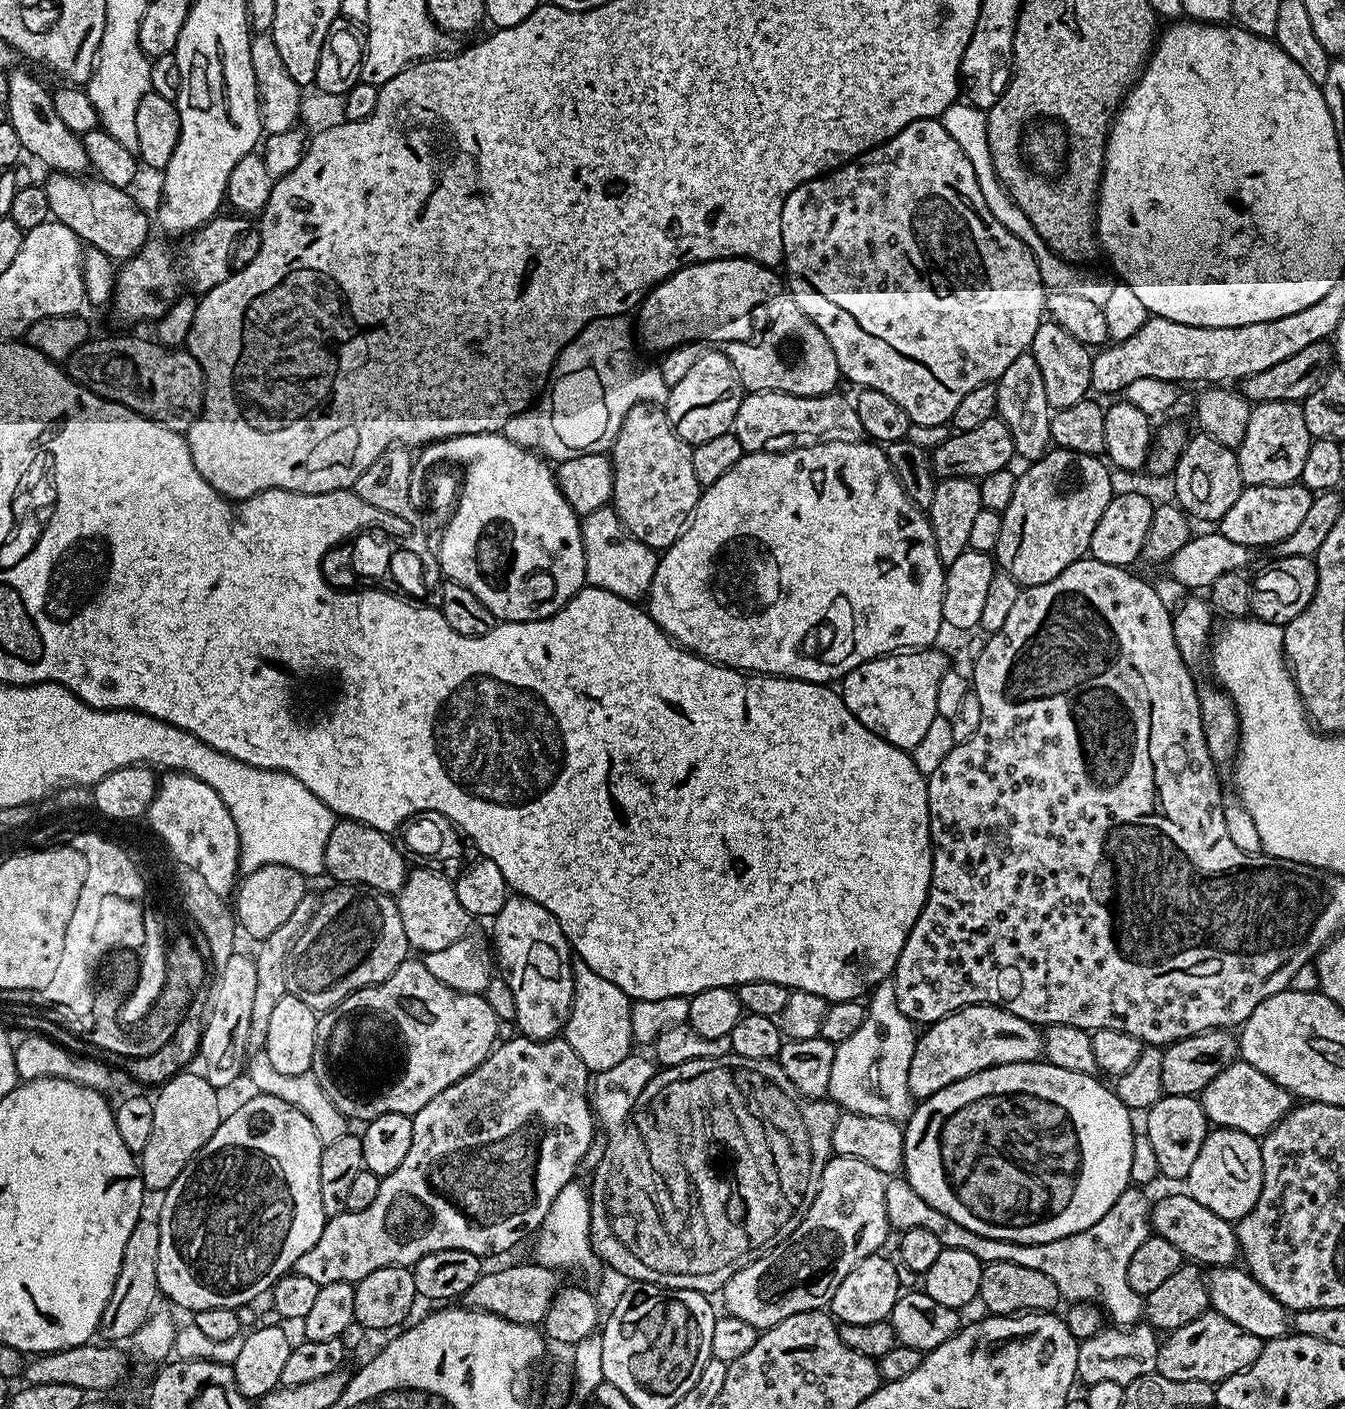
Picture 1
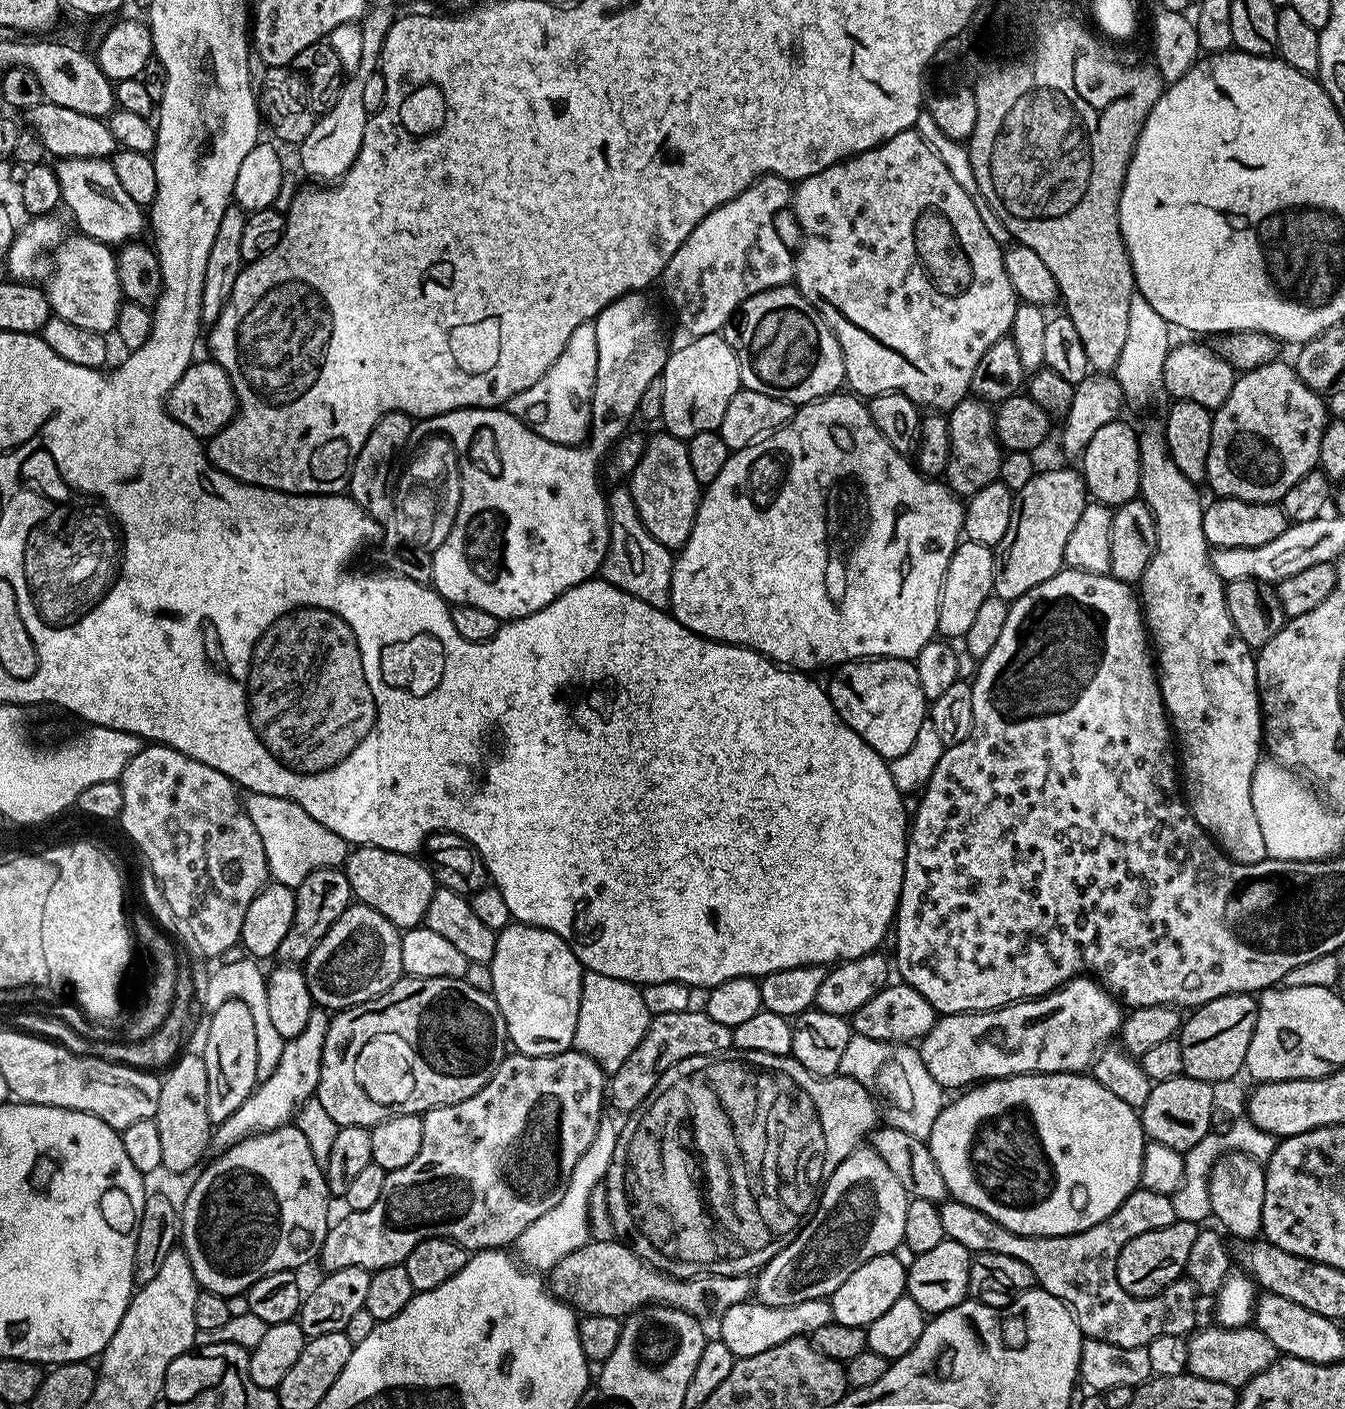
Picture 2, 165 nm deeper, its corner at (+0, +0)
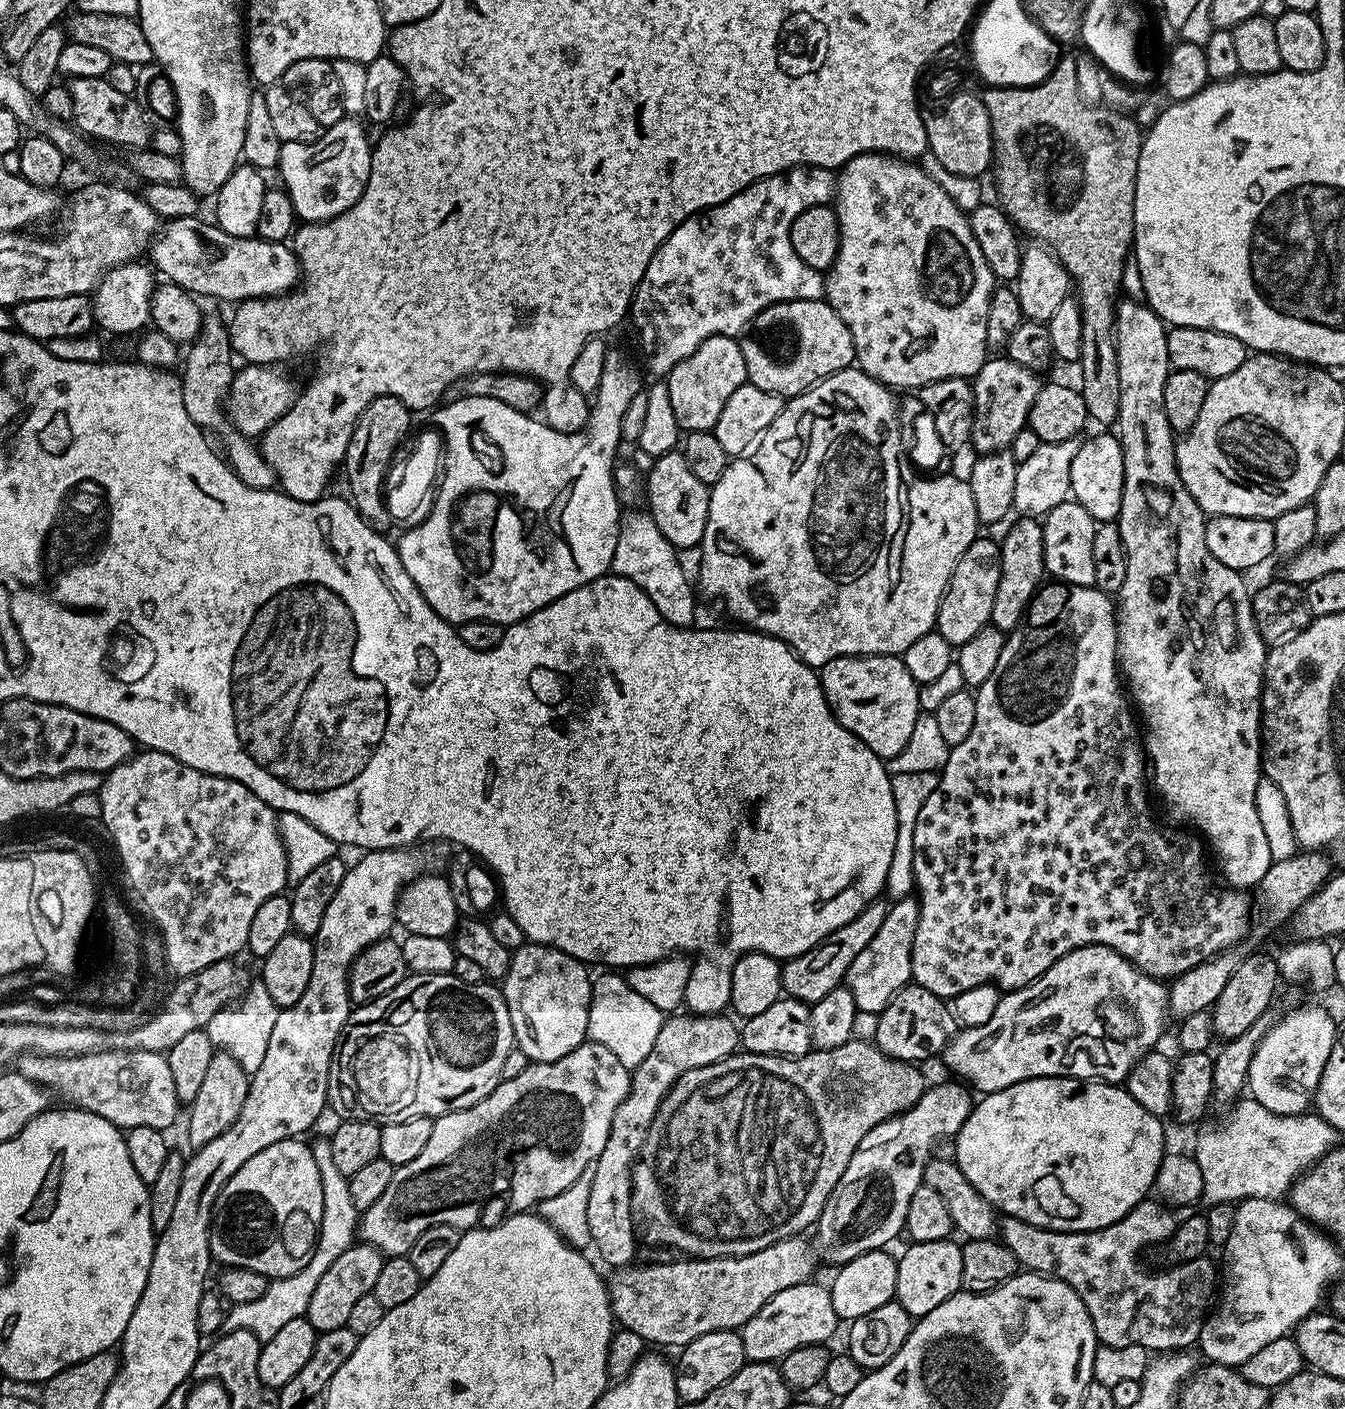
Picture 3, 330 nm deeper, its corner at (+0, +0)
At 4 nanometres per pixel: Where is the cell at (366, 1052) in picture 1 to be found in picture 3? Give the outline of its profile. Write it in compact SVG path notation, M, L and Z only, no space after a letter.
M413 972L404 977L394 990L382 994L382 998L372 1000L369 1004L361 1004L353 1007L348 1014L348 1021L344 1023L344 1031L341 1032L336 1042L336 1053L332 1056L332 1065L328 1075L328 1104L337 1112L340 1120L374 1120L377 1124L393 1124L409 1120L415 1116L431 1116L433 1118L444 1116L447 1112L457 1112L463 1108L474 1106L486 1094L495 1090L501 1081L504 1063L508 1055L514 1052L514 1030L510 1022L510 1010L504 1001L503 991L491 983L467 984L462 982L451 972L446 974L418 974Z

